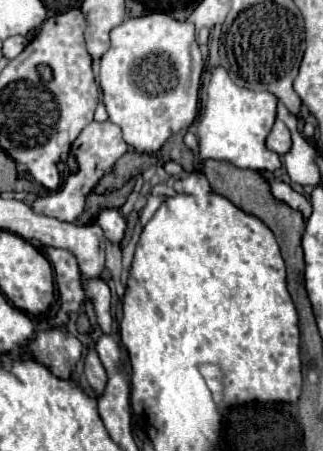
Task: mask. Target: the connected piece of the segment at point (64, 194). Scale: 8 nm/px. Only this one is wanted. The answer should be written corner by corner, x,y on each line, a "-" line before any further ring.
105,121
105,123
89,123
81,135
75,139
73,143
73,153
77,157
77,163
79,163
79,171
75,175
69,175
67,181
65,181
65,187
61,187
59,191
51,193
49,197
43,197
43,199
37,199
37,207
33,205
33,211
35,213
41,213
41,215
47,215
47,217
55,217
55,219
65,219
65,221
75,221
81,213
83,213
83,205
85,205
85,197
91,193
91,189
97,185
97,181
105,175
105,171
109,171
113,167
113,163
127,151
127,145
123,141
123,135
121,135
121,129
111,123
111,121

